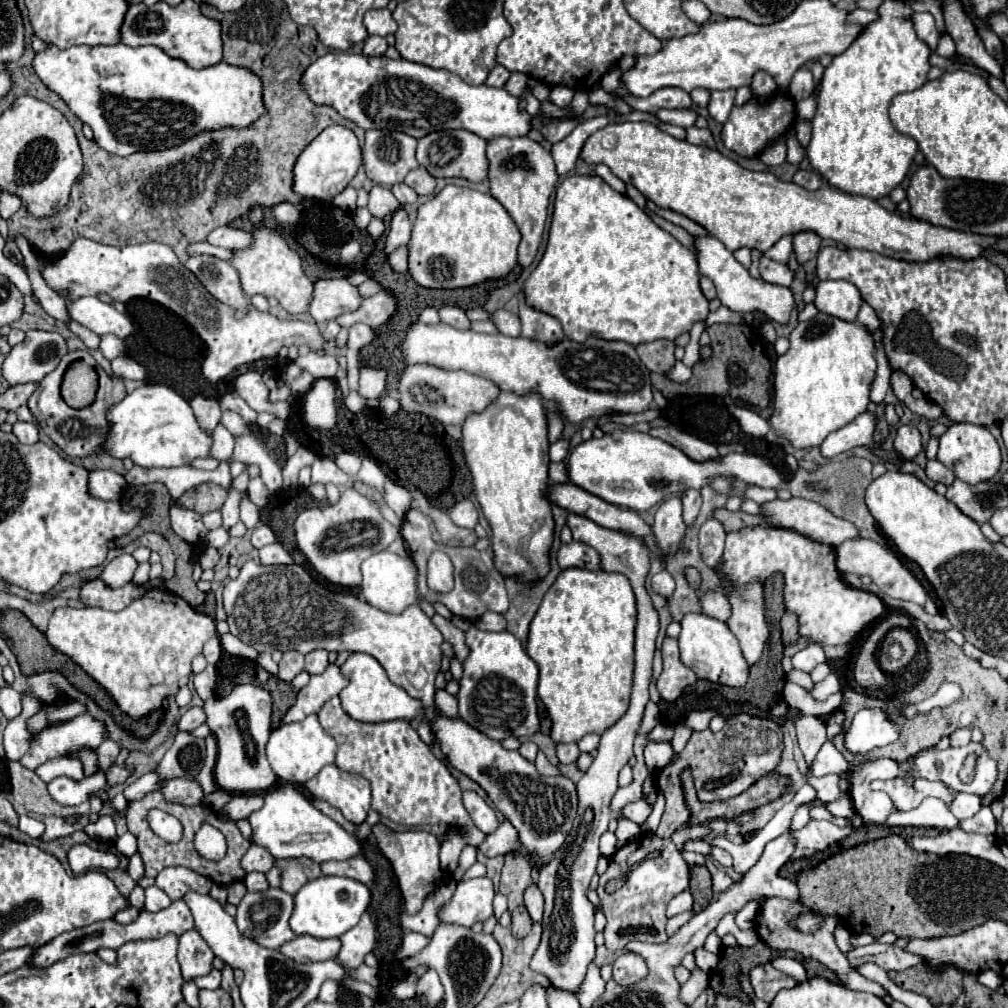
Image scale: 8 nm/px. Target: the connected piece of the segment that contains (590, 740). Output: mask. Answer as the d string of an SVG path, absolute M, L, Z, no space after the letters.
M591 733L591 735L585 735L581 741L579 741L579 749L585 751L585 753L591 753L599 747L599 735Z

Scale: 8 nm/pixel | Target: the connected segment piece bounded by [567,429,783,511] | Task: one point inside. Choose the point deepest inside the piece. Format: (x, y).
(626, 468)

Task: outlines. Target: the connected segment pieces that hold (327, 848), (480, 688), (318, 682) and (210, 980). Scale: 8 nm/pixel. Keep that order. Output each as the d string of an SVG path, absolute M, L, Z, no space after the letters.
M279 785L265 793L263 807L253 811L249 817L253 829L253 841L261 847L267 847L273 857L309 857L317 863L331 861L331 859L349 859L357 855L359 843L357 839L347 833L339 823L331 817L323 815L319 809L313 807L303 793L299 793L293 785Z
M471 627L465 635L471 653L463 663L465 671L457 695L459 717L495 741L501 741L505 737L529 737L539 731L539 671L535 661L525 653L521 641L509 631L491 633L477 627Z
M329 665L323 675L313 675L307 687L297 693L297 703L283 715L283 723L301 721L309 713L317 713L325 701L339 695L339 691L347 685L337 665Z
M215 969L211 971L211 975L205 975L203 979L195 979L195 985L199 989L217 989L221 985L221 973Z

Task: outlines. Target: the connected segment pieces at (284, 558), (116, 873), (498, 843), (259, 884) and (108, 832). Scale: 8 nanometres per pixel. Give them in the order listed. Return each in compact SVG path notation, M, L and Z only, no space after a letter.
M271 543L259 549L259 561L263 565L289 565L293 563L291 555L283 549L281 543Z
M119 855L119 867L109 871L109 877L119 887L119 891L123 895L129 895L133 891L133 887L135 887L135 881L127 875L127 859L123 855Z
M503 821L503 825L499 825L497 831L487 835L485 841L479 845L479 851L485 857L505 855L511 849L519 849L519 843L515 843L515 827L511 827L511 823L507 821Z
M247 873L245 885L247 885L247 891L265 891L269 887L265 873Z
M111 815L99 817L97 823L87 823L85 833L95 841L115 841L115 823Z

